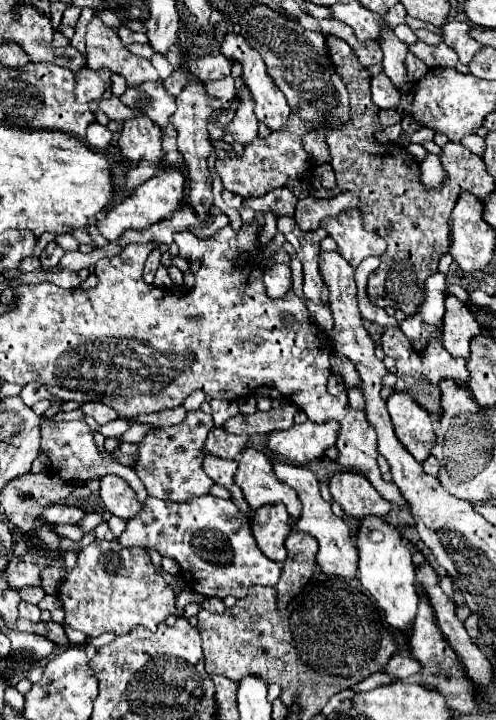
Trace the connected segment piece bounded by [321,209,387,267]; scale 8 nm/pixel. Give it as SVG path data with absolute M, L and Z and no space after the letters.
M347 209L337 217L321 219L321 227L337 243L337 253L351 265L357 267L365 257L381 257L385 253L385 239L363 229L361 211Z

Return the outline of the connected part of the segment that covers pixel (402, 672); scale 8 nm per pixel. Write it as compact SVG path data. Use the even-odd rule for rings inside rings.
M393 655L389 661L389 665L385 665L383 669L379 669L381 673L387 673L395 679L405 679L409 675L415 675L419 671L417 663L411 657L403 657L403 655Z

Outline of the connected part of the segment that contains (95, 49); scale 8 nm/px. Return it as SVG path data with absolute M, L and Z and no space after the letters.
M93 17L85 33L87 45L87 65L95 71L109 69L111 73L121 73L127 83L135 85L141 81L159 81L157 69L143 57L131 55L119 35L105 27L99 17Z

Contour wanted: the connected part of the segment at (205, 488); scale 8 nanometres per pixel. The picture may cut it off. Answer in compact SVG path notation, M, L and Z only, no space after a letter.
M187 411L183 423L167 429L155 429L145 435L139 443L139 459L135 463L135 473L145 483L147 493L157 499L171 499L171 501L185 501L191 497L201 497L209 493L213 481L205 475L201 467L201 447L205 445L205 435L213 427L211 415L197 411Z

